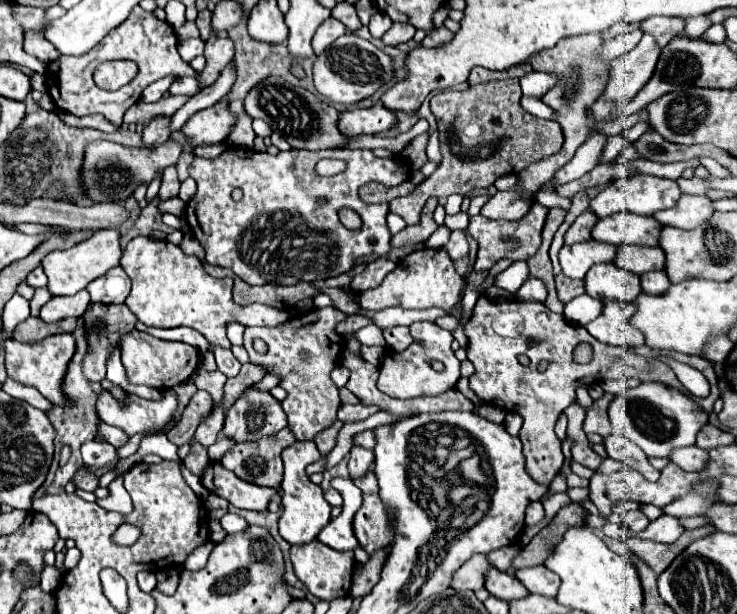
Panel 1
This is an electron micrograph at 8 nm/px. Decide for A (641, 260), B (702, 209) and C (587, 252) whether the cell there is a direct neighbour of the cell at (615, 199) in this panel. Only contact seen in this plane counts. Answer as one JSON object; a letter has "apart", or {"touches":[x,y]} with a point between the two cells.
{"A":"apart","B":{"touches":[669,207]},"C":"apart"}

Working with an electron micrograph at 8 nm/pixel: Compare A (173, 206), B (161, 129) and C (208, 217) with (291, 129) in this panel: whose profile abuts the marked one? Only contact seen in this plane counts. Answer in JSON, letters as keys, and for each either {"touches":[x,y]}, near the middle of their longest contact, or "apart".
{"A":"apart","B":"apart","C":{"touches":[316,150]}}

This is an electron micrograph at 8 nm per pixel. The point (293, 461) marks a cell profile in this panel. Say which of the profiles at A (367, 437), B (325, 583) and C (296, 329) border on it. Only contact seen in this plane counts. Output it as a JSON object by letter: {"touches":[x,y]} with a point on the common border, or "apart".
{"A":"apart","B":{"touches":[303,544]},"C":{"touches":[304,440]}}

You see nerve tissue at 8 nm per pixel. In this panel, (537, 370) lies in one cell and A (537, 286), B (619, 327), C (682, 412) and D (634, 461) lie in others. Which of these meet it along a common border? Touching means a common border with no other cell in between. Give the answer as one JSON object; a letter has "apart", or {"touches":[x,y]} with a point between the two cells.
{"A":{"touches":[529,300]},"B":{"touches":[595,337]},"C":{"touches":[675,387]},"D":"apart"}

